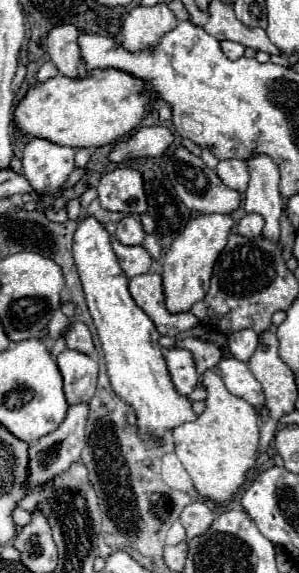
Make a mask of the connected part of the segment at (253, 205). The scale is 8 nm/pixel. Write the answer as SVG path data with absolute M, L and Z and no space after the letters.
M267 155L247 161L251 181L245 191L245 213L259 213L265 219L263 237L279 241L279 217L283 213L283 197L279 193L279 169Z

